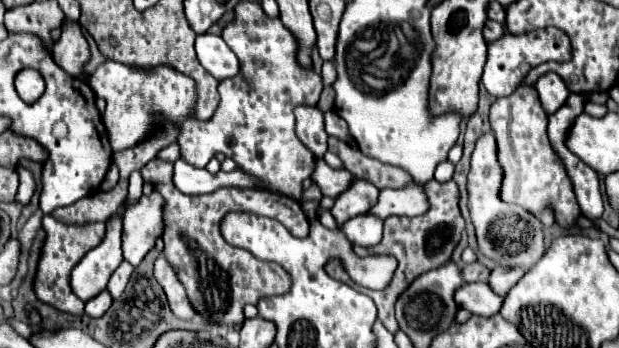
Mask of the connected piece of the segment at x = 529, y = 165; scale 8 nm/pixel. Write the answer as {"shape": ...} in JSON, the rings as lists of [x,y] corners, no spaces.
{"shape":[[[519,87],[515,93],[499,97],[489,109],[489,123],[497,139],[499,163],[503,167],[503,201],[531,209],[535,215],[539,215],[547,203],[551,203],[555,221],[565,229],[577,229],[575,219],[581,215],[581,211],[575,201],[571,181],[567,181],[567,173],[563,173],[563,165],[549,145],[547,115],[535,97],[535,89]]]}

